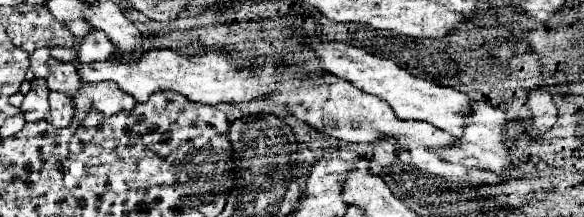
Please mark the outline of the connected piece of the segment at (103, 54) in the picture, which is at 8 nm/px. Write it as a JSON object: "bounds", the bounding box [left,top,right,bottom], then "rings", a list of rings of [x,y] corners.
{"bounds":[76,29,120,63],"rings":[[[98,29],[88,33],[76,47],[78,63],[94,63],[108,59],[120,59],[120,55],[116,55],[116,45],[106,37],[106,33],[100,33]]]}

